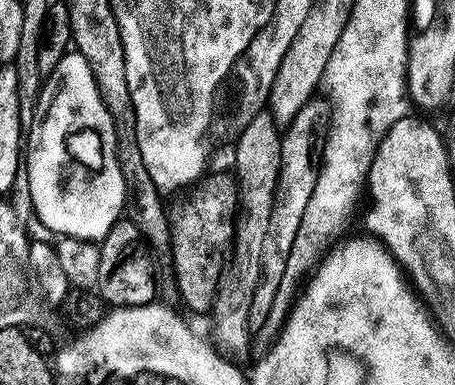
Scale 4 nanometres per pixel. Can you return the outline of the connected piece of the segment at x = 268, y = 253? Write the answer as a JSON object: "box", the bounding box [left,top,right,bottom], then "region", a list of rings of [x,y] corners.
{"box":[258,98,333,297],"region":[[[314,98],[297,115],[289,130],[283,135],[283,168],[280,170],[280,203],[271,217],[267,244],[263,249],[263,276],[258,292],[265,297],[281,286],[295,240],[298,236],[306,208],[314,196],[316,184],[322,173],[319,136],[329,124],[333,110],[327,99]]]}

